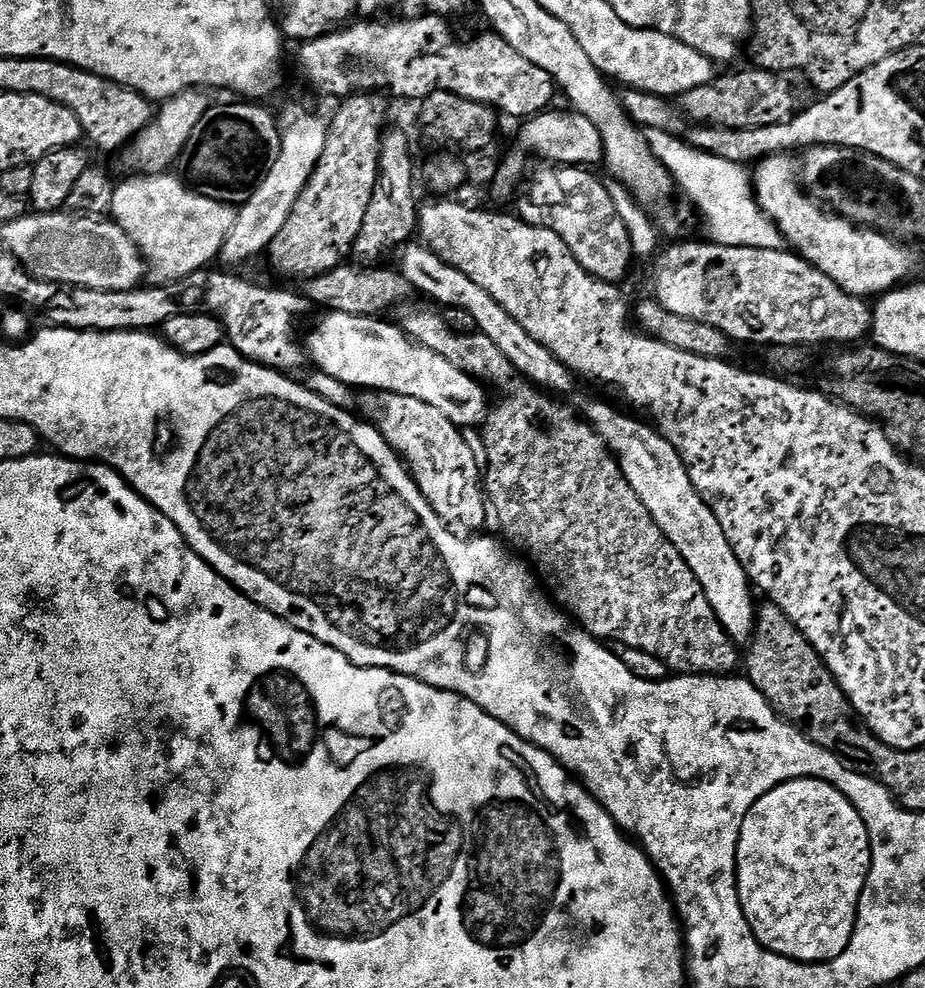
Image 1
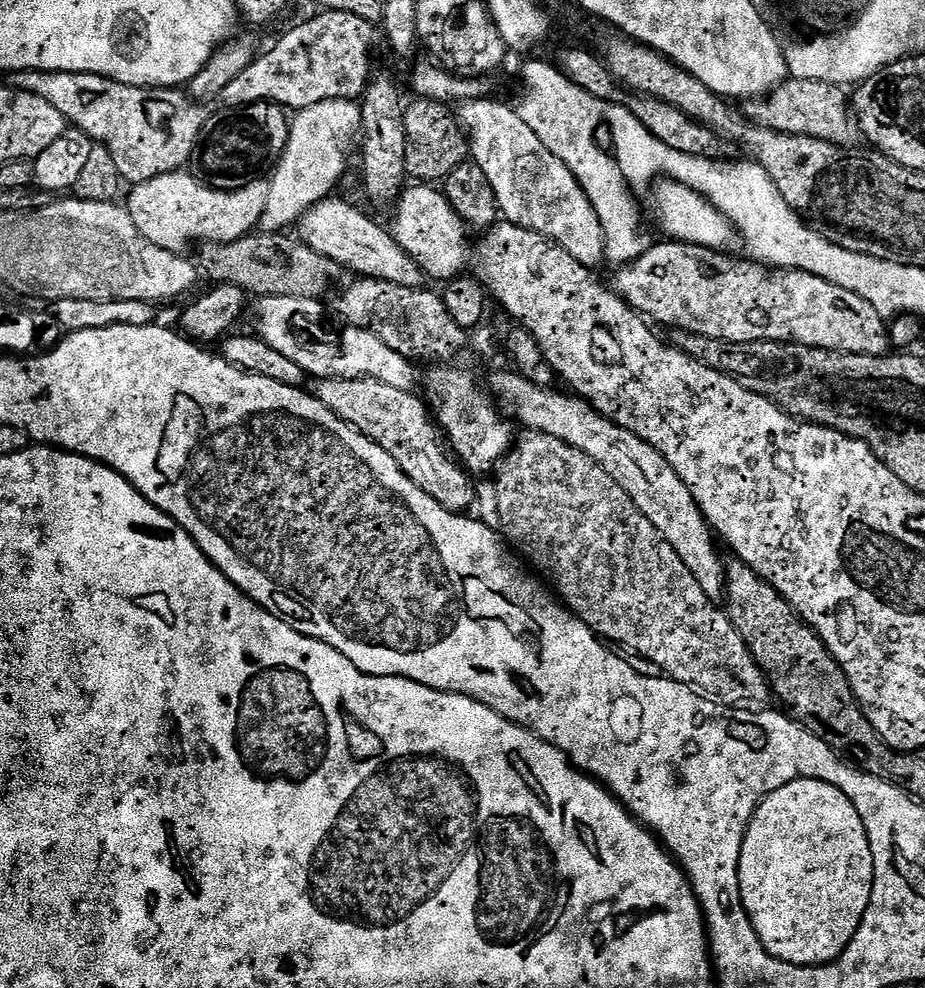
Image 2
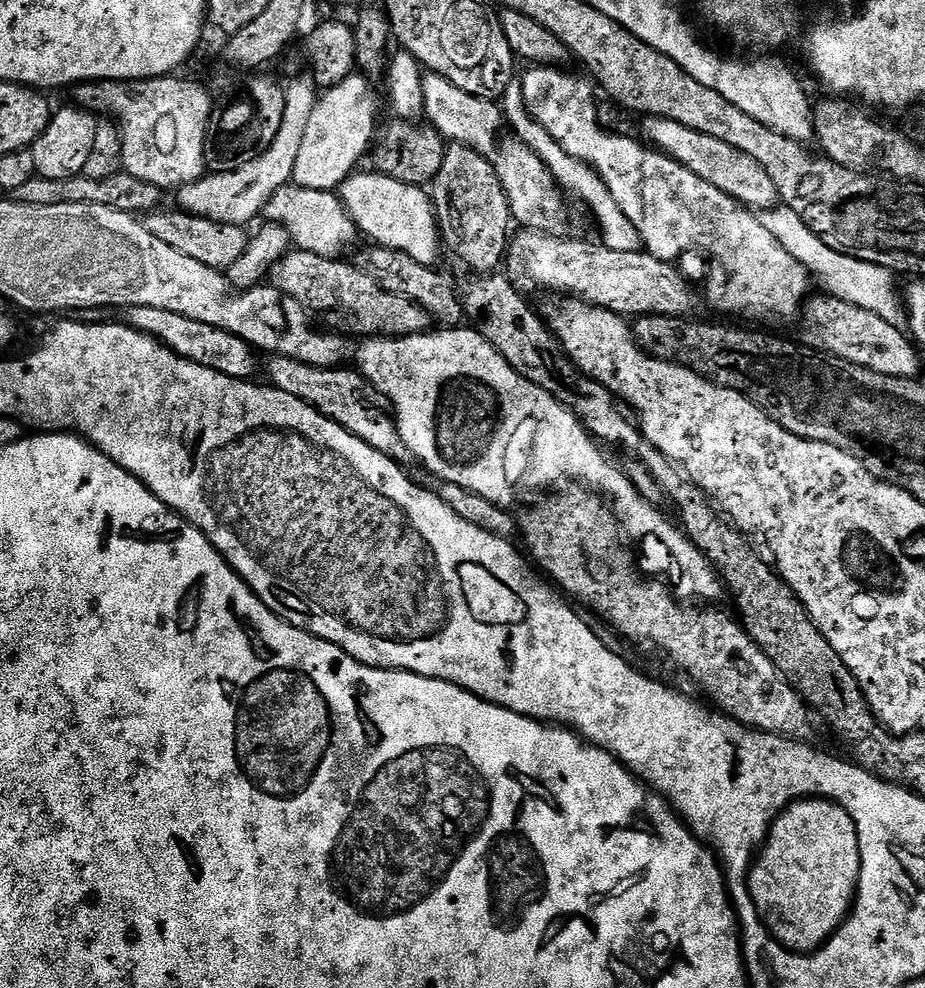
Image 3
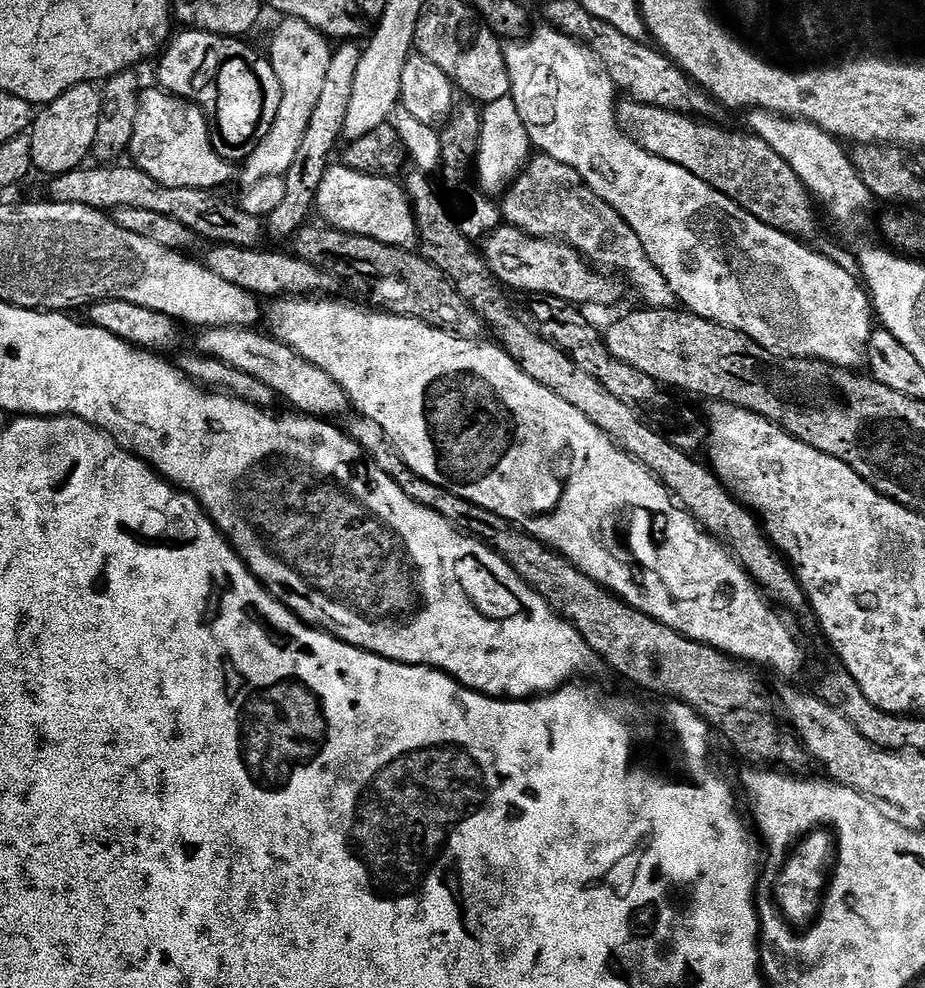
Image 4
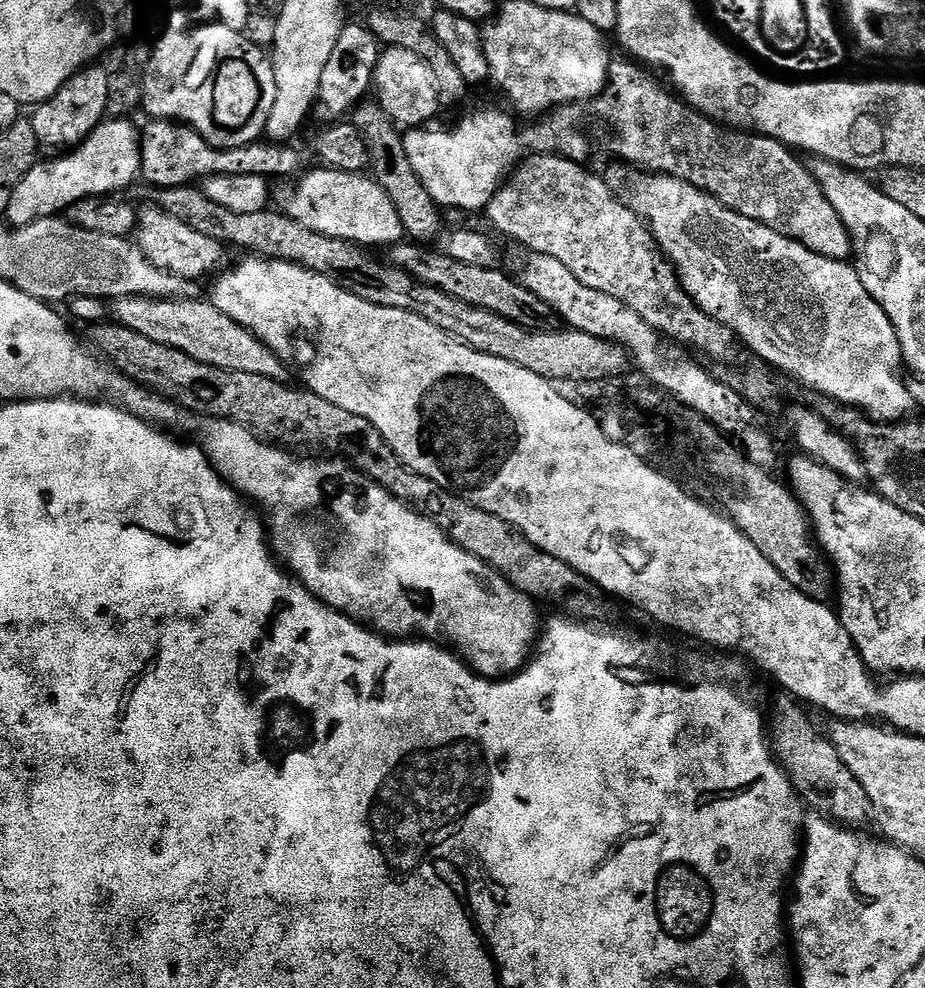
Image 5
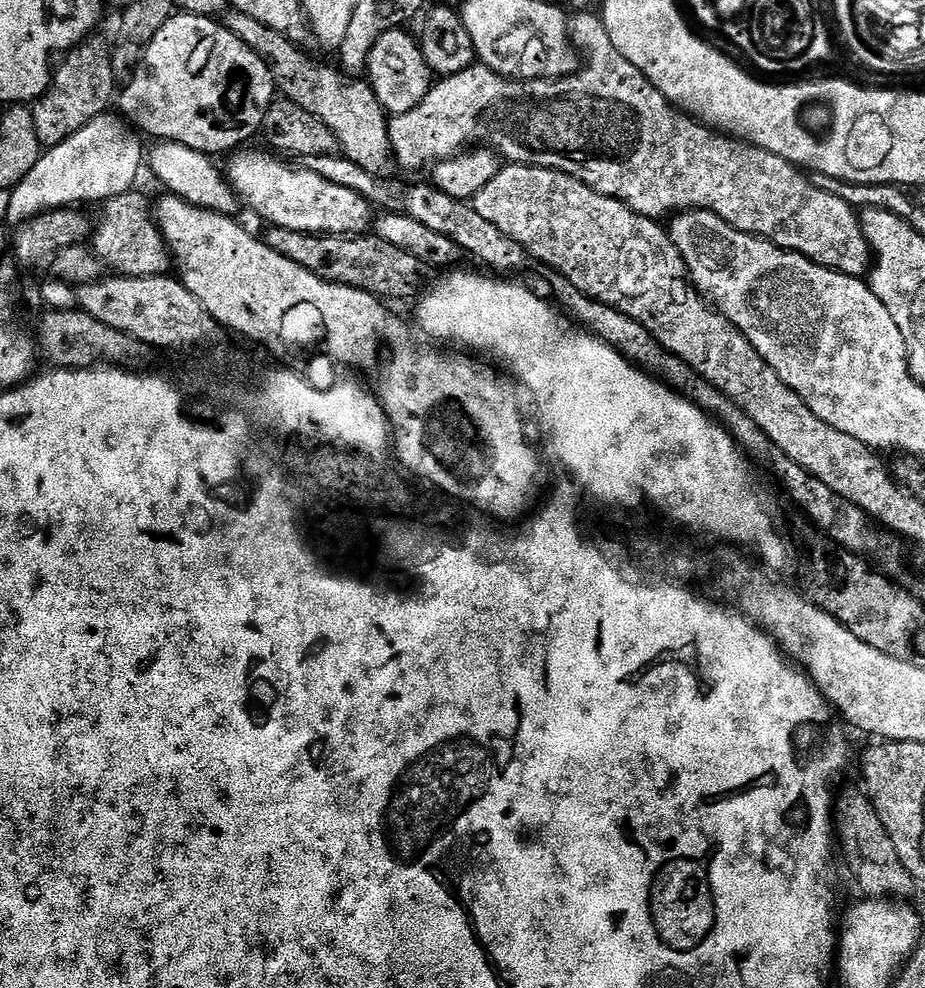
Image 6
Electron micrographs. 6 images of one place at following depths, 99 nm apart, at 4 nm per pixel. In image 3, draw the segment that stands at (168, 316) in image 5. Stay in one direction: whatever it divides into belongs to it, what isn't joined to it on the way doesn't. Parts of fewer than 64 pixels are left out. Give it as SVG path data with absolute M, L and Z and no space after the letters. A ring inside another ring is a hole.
M273 355L268 361L271 387L306 402L326 418L338 422L338 426L342 426L350 434L362 438L362 442L374 446L374 450L386 454L391 460L404 462L409 459L408 447L398 434L395 419L385 409L384 413L382 409L364 401L363 388L366 388L366 381L360 372L344 368L345 366L316 368L294 357L278 355Z

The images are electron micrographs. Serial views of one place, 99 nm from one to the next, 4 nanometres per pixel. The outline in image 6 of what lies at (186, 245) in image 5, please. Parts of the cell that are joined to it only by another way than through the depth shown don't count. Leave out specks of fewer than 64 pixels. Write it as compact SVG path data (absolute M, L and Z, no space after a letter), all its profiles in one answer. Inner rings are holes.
M131 190L106 200L99 209L100 221L95 221L90 247L105 269L122 276L150 278L167 276L170 272L170 253L160 233L153 205L139 190Z

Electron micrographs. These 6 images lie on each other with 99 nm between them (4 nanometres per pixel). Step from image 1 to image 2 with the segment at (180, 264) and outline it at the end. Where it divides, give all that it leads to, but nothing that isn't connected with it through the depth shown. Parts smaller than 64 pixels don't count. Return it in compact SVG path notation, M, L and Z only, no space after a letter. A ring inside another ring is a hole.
M181 170L162 174L158 178L150 178L150 182L142 182L131 189L126 207L134 226L138 226L140 235L149 244L157 244L171 252L183 253L184 247L191 240L195 242L211 242L225 244L234 242L238 238L249 235L259 225L260 218L266 208L269 181L261 178L250 182L237 192L224 192L221 188L209 188L207 184L200 183L195 175Z

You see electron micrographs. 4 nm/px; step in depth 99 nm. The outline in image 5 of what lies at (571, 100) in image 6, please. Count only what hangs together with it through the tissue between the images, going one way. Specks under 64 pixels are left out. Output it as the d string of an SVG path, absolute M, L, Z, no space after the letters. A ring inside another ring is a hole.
M628 58L623 59L613 59L609 63L608 82L599 96L583 102L569 102L551 109L547 115L533 123L537 124L528 133L526 131L523 133L523 143L527 147L529 144L533 153L555 154L577 162L588 162L592 156L592 148L601 148L602 151L617 156L620 159L617 161L637 170L673 176L690 182L695 188L710 194L730 210L754 222L762 222L762 226L770 226L770 230L806 246L806 250L814 254L843 261L847 261L853 255L852 240L842 218L838 218L838 210L830 206L826 194L818 186L809 167L803 165L793 151L779 144L777 140L771 140L769 136L737 130L709 120L671 91L668 93L666 89L652 84L651 78L643 72L645 69L639 63Z

